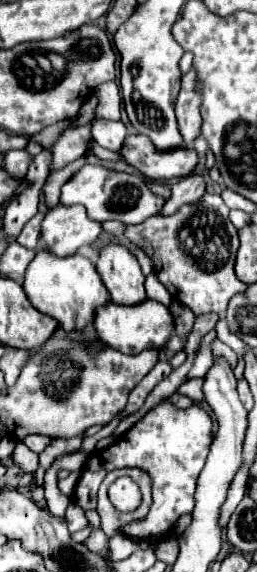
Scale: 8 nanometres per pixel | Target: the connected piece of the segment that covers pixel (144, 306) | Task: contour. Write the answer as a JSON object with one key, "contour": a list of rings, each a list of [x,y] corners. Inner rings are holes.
{"contour":[[[147,299],[133,307],[115,305],[115,303],[101,307],[95,315],[95,329],[97,329],[97,335],[109,343],[109,347],[127,355],[135,355],[135,353],[141,353],[143,349],[163,349],[163,345],[173,335],[175,321],[171,311],[163,303]]]}

